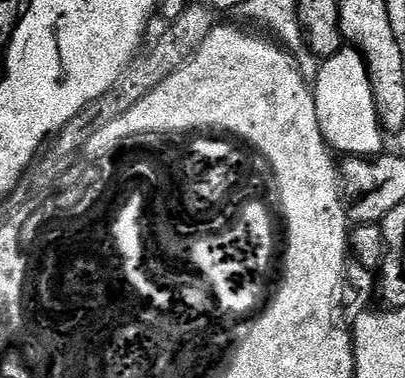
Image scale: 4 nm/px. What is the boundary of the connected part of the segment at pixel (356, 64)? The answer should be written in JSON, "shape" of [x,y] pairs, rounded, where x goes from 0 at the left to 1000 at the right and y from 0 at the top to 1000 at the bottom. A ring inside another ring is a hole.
{"shape":[[[847,130],[837,143],[800,159],[785,183],[785,209],[773,230],[773,265],[783,280],[788,331],[805,378],[825,402],[852,415],[928,415],[953,397],[941,323],[931,317],[926,257],[911,222],[911,185],[899,151],[884,135]]]}

